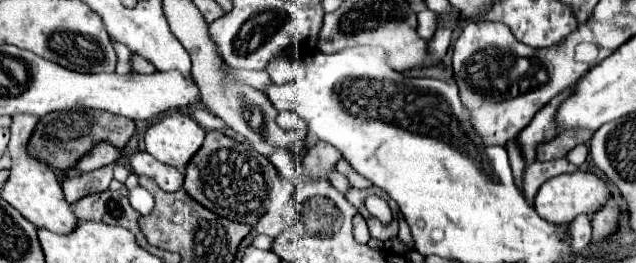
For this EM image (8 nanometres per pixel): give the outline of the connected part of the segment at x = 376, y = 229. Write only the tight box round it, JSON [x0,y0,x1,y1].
[363,213,399,241]

